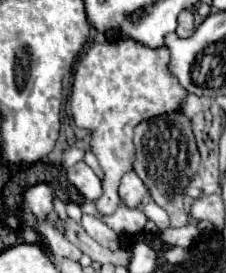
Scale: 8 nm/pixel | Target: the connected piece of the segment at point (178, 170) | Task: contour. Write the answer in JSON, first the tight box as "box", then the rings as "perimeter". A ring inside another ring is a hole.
{"box":[132,108,200,226],"perimeter":[[[178,108],[172,114],[160,114],[148,122],[140,122],[134,130],[134,164],[132,170],[148,188],[152,200],[170,214],[174,226],[186,226],[188,214],[184,212],[184,190],[190,180],[200,170],[200,152],[192,132],[192,120],[184,114],[184,108]]]}

